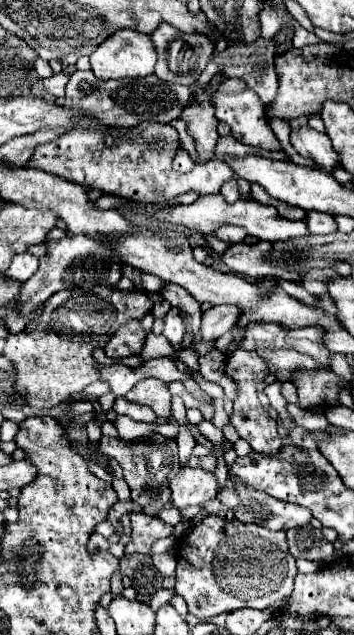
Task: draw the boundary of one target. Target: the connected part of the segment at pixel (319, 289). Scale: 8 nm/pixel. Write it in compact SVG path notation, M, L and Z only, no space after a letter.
M310 269L306 275L302 275L298 285L302 285L312 295L326 295L326 281L330 277L338 275L332 269Z

